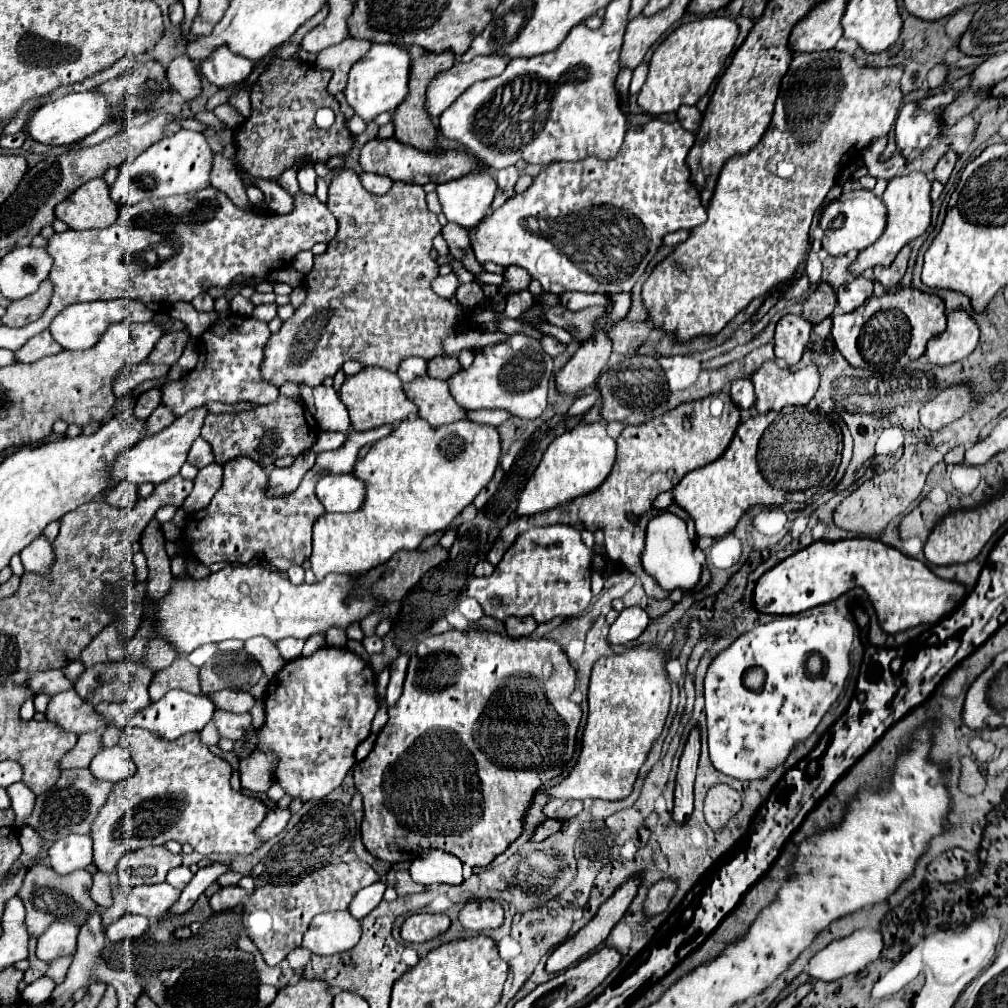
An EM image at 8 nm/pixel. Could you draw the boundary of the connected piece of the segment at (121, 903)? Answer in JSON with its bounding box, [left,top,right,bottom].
[101,884,127,930]

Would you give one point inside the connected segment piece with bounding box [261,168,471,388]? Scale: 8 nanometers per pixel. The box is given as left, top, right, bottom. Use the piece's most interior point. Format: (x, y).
(369, 298)

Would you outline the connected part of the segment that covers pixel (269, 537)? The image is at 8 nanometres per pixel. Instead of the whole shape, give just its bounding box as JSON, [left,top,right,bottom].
[183,424,393,572]

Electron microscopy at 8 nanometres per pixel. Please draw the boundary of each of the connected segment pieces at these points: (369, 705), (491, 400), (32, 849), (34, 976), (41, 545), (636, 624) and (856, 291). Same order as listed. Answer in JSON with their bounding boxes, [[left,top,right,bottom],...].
[[245,646,379,802],[447,332,553,420],[9,826,45,876],[23,938,49,984],[19,536,55,572],[607,606,649,644],[837,276,873,312]]

